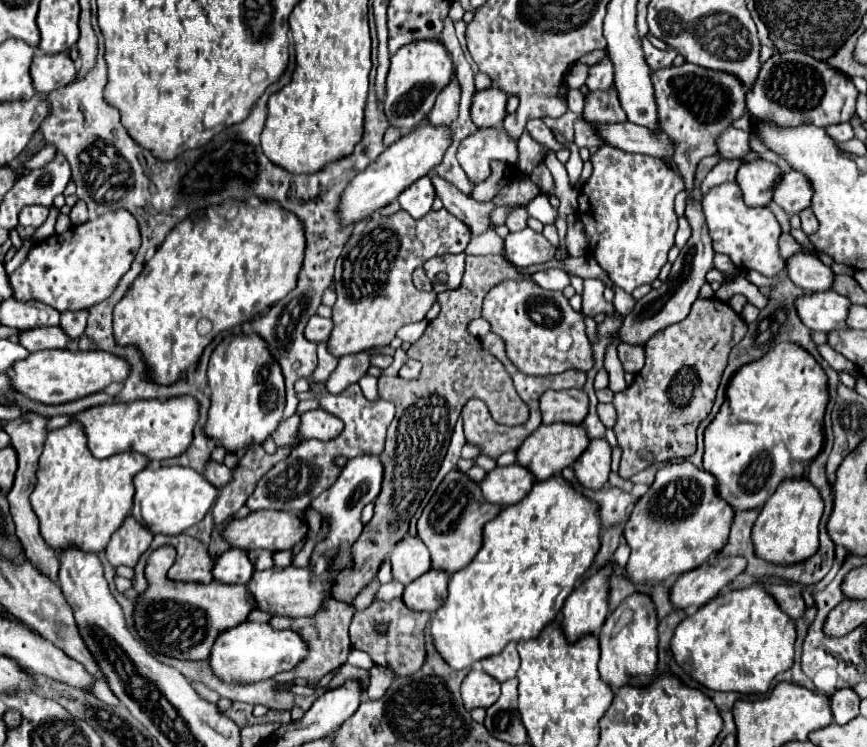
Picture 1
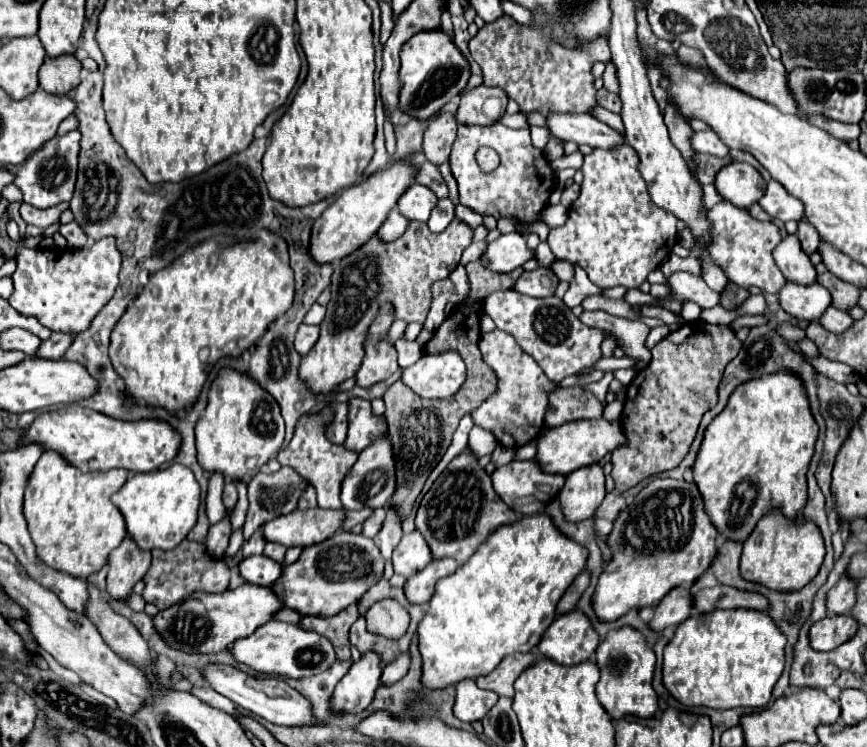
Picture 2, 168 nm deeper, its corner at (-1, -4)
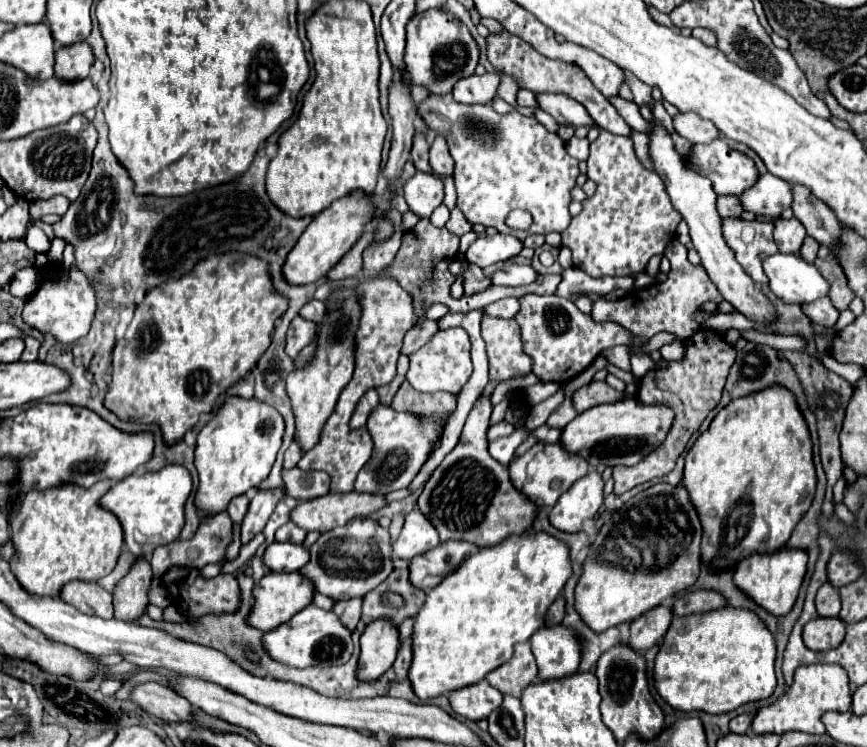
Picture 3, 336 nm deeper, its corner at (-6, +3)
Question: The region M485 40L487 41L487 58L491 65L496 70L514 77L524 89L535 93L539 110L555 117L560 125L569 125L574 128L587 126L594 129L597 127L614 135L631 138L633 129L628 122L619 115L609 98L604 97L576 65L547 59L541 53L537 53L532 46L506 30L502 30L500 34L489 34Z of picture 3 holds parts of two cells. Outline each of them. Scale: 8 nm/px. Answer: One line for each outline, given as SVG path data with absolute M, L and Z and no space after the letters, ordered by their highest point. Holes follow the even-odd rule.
M502 30L500 34L489 34L485 40L487 41L487 58L491 65L496 70L501 70L508 76L514 77L521 87L535 94L558 93L568 95L588 110L588 115L592 117L592 122L597 128L614 133L614 135L631 138L633 129L628 125L628 122L619 115L609 98L604 97L576 65L547 59L541 53L537 53L532 46L506 30Z
M536 93L535 95L539 110L555 117L560 125L596 128L592 117L588 115L588 110L572 97L558 93Z

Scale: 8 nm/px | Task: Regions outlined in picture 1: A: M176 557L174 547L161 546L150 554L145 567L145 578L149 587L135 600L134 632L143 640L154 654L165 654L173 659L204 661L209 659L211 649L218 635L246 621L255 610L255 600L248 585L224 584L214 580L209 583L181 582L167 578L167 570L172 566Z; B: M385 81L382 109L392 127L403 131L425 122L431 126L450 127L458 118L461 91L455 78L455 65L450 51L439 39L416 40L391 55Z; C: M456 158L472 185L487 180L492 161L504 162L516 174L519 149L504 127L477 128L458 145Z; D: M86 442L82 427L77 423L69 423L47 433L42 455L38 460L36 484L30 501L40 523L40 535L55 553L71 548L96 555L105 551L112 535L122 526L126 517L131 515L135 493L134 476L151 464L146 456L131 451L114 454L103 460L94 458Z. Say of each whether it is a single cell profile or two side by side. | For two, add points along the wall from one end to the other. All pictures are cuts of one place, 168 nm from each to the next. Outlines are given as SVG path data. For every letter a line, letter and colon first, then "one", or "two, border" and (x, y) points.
A: one
B: two, border (454, 77), (437, 94), (426, 121)
C: one
D: one

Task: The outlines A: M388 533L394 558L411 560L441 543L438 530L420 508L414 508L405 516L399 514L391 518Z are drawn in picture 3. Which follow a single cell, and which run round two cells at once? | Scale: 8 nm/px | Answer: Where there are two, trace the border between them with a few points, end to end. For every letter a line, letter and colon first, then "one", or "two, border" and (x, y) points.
A: two, border (405, 516), (400, 531), (393, 545)

